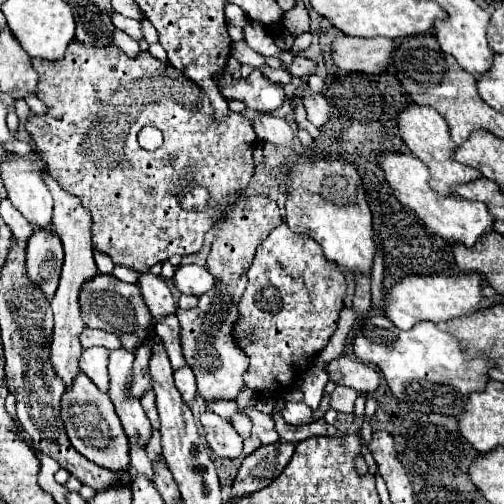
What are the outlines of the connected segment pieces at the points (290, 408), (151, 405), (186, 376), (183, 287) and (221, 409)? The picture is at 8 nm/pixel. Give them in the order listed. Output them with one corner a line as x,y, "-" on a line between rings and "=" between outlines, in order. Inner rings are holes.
287,402
281,416
289,424
309,424
313,420
313,408
307,406
305,402
=
147,390
141,396
141,404
143,404
143,410
145,410
147,418
151,420
151,426
159,428
159,416
157,416
157,408
155,408
155,394
153,394
153,390
=
183,366
183,368
175,370
173,376
175,376
175,386
177,386
177,390
181,392
183,400
185,400
185,402
193,400
193,398
195,398
195,392
197,392
193,370
191,370
189,366
=
195,264
179,266
175,270
173,280
181,294
193,294
193,296
203,296
209,290
213,290
213,286
217,284
217,278
207,268
=
219,400
219,402
211,402
211,408
217,416
225,418
225,420
231,420
235,410
237,410
237,404
235,402
229,402
229,400

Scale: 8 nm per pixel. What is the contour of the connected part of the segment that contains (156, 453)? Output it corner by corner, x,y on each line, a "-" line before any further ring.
159,430
152,431
150,441
145,448
145,451
147,452
147,456
151,461
156,460
159,457
163,457
161,435

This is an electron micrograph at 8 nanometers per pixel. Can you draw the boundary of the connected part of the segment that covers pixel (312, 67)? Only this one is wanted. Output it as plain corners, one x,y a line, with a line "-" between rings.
297,56
293,64
289,66
291,76
311,76
315,74
315,70
317,70
317,62
311,58
303,58
303,56

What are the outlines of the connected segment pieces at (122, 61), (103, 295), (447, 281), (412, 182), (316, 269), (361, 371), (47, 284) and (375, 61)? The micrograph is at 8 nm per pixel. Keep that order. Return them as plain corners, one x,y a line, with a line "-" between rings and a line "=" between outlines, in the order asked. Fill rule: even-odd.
77,40
71,42
71,46
67,48
67,54
63,60
57,60
57,62
49,62
49,60
39,60
39,58
33,58
33,68
35,72
39,74
39,88
37,88
37,98
43,100
47,106
49,106
49,112
43,114
43,116
33,116
29,114
27,118
27,132
33,136
33,142
37,146
37,154
39,158
45,162
45,170
67,190
71,192
73,196
77,196
81,200
81,204
85,208
89,208
91,216
93,216
93,246
101,252
105,252
107,256
111,256
111,260
115,264
123,264
123,266
129,266
133,270
147,270
151,268
153,264
157,262
163,262
167,260
169,256
173,254
179,254
179,256
187,256
187,254
195,254
203,248
203,240
205,240
205,234
211,230
213,224
217,224
221,220
221,216
225,214
227,206
225,206
225,198
229,194
239,194
247,188
251,176
253,176
253,144
257,140
255,136
255,130
253,130
253,124
249,118
245,118
243,114
235,114
231,112
223,122
215,122
215,118
211,118
211,104
207,102
207,96
203,94
203,90
199,90
199,86
195,86
195,82
191,82
189,78
183,78
183,74
179,74
173,66
167,66
159,60
155,60
151,54
147,52
141,52
135,60
125,56
117,46
109,46
109,48
89,48
89,46
83,46
79,44
-
143,126
155,126
163,132
163,144
153,150
153,152
147,152
139,146
137,142
137,134
-
193,186
203,186
209,190
211,194
211,202
209,206
205,208
205,212
185,212
181,206
179,206
179,198
183,194
187,194
187,190
191,190
=
97,274
95,280
85,282
81,296
79,296
79,304
83,310
85,326
115,332
117,338
121,340
123,348
129,352
135,352
145,342
145,338
149,336
149,332
153,328
153,314
147,310
143,298
139,294
139,286
121,282
115,276
=
479,274
467,276
405,276
385,296
385,314
401,330
411,330
417,322
449,322
453,318
469,316
483,310
483,278
=
403,152
403,154
385,154
379,160
387,182
391,184
395,196
399,198
401,204
405,204
407,208
411,208
423,222
425,226
429,226
435,234
439,234
443,240
449,240
451,244
463,244
463,246
475,246
475,242
479,238
483,238
483,234
489,234
493,230
495,218
491,216
489,208
483,202
471,202
459,196
451,196
451,198
443,198
441,194
437,194
431,186
431,174
429,168
413,154
=
287,224
277,226
257,248
257,254
247,270
247,288
239,300
239,318
233,326
235,344
245,352
250,364
244,374
244,383
261,400
275,398
283,394
293,382
309,370
313,358
327,346
329,338
337,330
339,312
343,308
343,298
347,290
345,276
333,262
327,262
321,246
303,234
291,232
=
341,356
333,362
329,362
327,372
329,372
331,380
335,380
337,384
343,384
343,386
351,386
359,394
375,392
379,388
379,380
381,380
381,376
375,368
371,368
365,362
351,360
347,356
=
35,230
27,242
25,270
29,280
47,296
53,298
59,286
59,272
63,264
63,248
55,234
=
341,36
333,42
333,60
341,70
381,74
393,56
395,42
391,38
355,38

